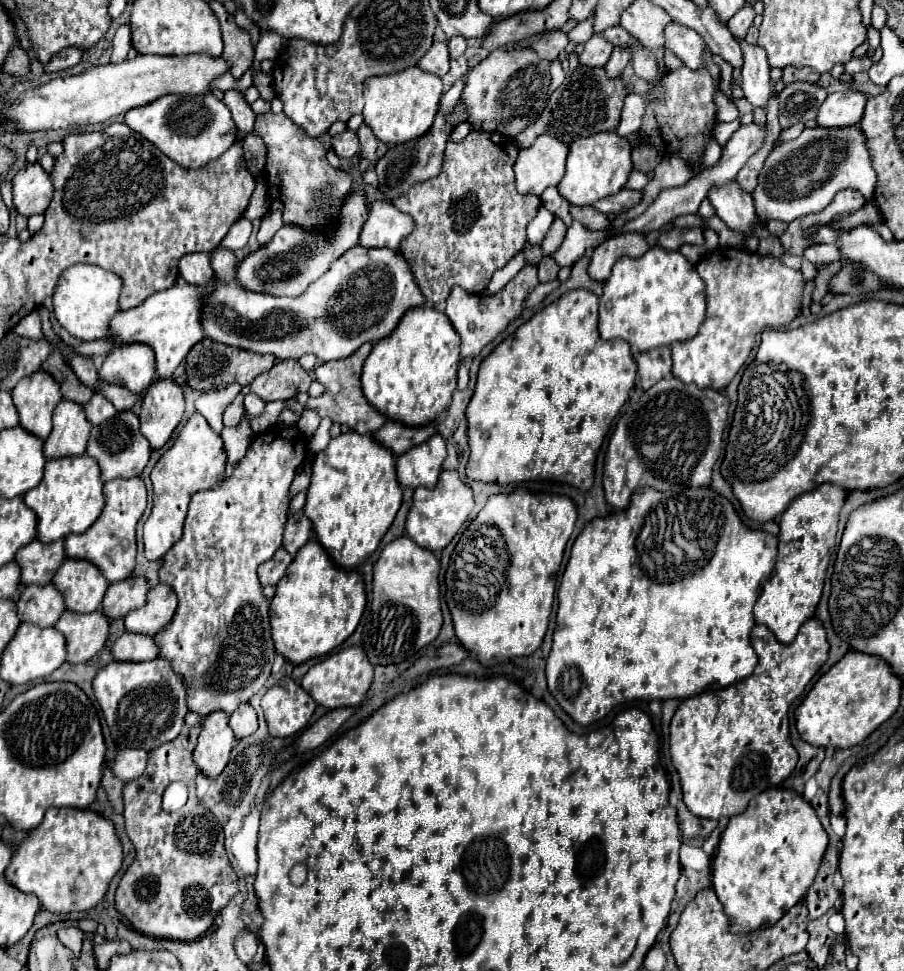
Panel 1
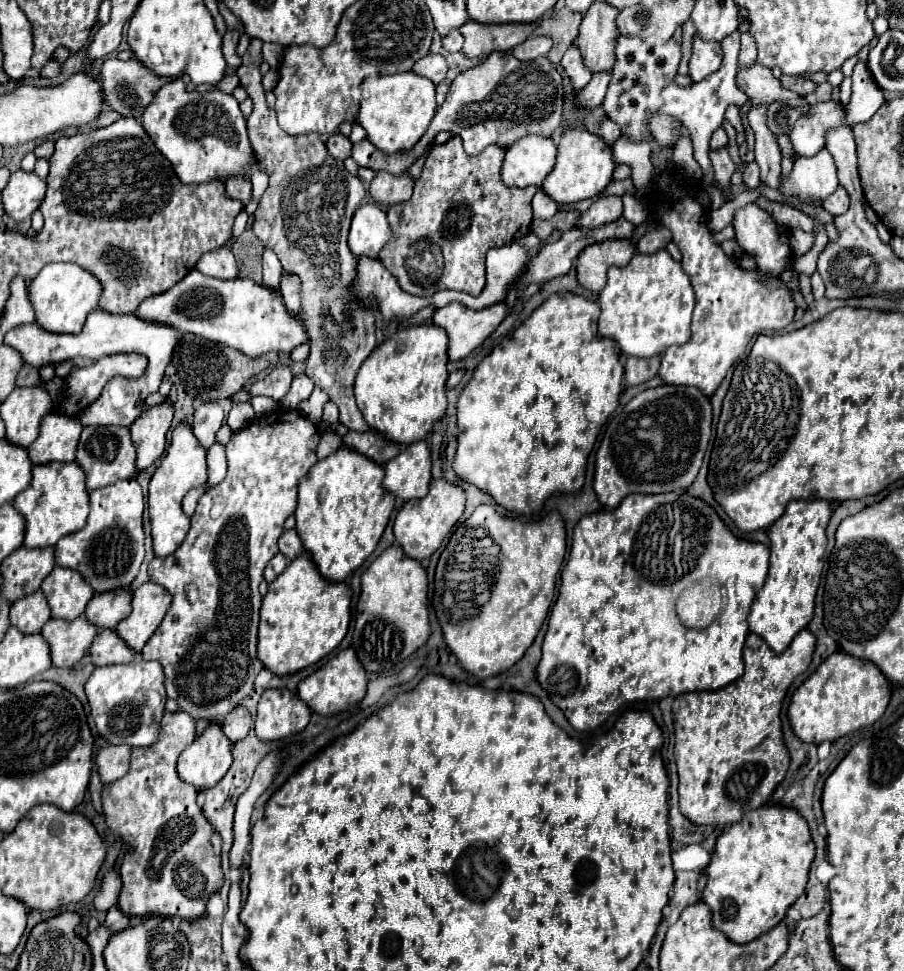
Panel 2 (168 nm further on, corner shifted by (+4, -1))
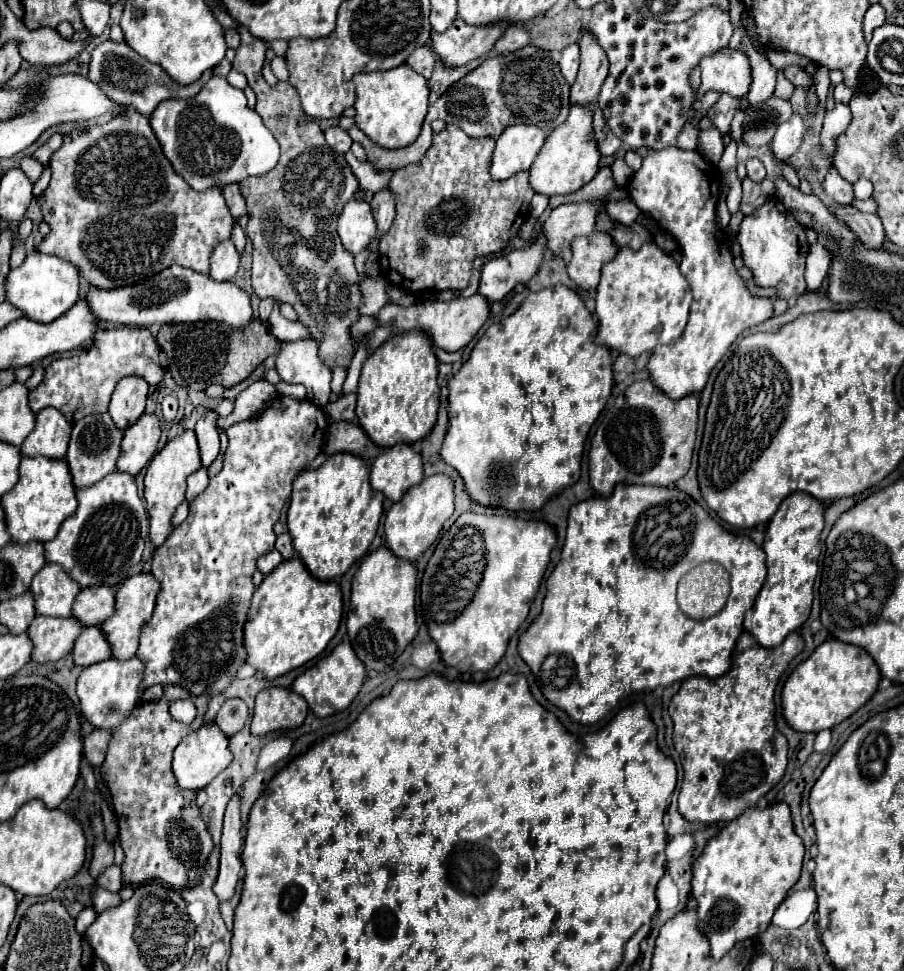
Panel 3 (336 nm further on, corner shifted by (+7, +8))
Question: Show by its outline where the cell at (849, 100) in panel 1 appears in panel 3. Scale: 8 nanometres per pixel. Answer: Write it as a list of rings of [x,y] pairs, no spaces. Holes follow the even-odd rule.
[[[794,114],[790,120],[782,122],[772,138],[772,144],[770,144],[770,150],[772,154],[778,158],[778,160],[786,160],[790,158],[798,148],[800,148],[800,142],[806,134],[806,122]]]

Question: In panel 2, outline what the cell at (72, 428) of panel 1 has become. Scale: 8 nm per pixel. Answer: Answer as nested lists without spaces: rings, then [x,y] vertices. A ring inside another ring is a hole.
[[[51,411],[41,421],[41,435],[29,447],[31,461],[51,463],[51,461],[75,461],[75,445],[79,443],[79,433],[83,425],[75,417]]]

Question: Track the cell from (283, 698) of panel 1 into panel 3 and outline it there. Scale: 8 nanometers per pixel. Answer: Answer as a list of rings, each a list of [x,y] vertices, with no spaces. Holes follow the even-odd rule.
[[[268,688],[256,696],[256,708],[250,722],[252,736],[264,736],[278,730],[298,728],[308,714],[308,704],[302,696],[288,688]]]

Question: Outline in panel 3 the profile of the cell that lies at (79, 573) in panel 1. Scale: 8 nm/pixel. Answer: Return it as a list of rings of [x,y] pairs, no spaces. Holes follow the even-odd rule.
[[[46,564],[34,576],[30,592],[34,596],[38,614],[66,618],[72,612],[72,602],[80,592],[80,586],[68,578],[60,564]]]

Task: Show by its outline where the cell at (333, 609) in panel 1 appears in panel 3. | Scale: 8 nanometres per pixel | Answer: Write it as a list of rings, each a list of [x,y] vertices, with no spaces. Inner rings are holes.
[[[298,556],[292,560],[284,560],[274,568],[272,574],[264,576],[264,582],[254,592],[252,606],[248,610],[246,624],[244,624],[244,648],[248,652],[246,662],[252,664],[256,670],[260,670],[266,680],[284,676],[286,672],[322,654],[322,650],[328,646],[328,642],[336,634],[340,618],[342,618],[342,594],[340,594],[338,584],[316,580],[306,570],[306,566],[302,564]]]

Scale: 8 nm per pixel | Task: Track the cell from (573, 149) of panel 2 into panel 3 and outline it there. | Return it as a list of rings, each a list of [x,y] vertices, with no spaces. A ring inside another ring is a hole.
[[[570,106],[570,114],[560,128],[556,128],[540,148],[536,160],[530,168],[530,188],[536,194],[556,196],[556,194],[570,194],[580,190],[588,184],[598,172],[600,152],[592,132],[592,112],[588,106]]]

